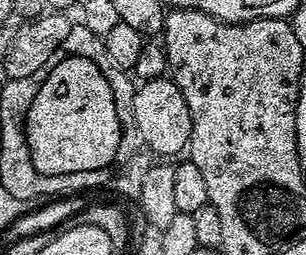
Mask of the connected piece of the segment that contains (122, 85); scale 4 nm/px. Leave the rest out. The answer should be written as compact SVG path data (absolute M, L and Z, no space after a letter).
M75 22L69 34L58 50L51 56L50 61L43 66L45 72L51 72L55 66L66 60L67 57L87 57L89 61L95 63L99 67L100 73L107 80L107 84L111 86L111 94L115 103L115 114L120 120L121 136L118 157L121 157L122 172L125 176L121 177L119 182L119 190L121 193L129 196L129 199L136 199L139 190L142 189L142 178L147 174L147 170L155 162L155 157L147 142L143 139L143 134L139 131L139 126L136 125L135 119L135 94L137 93L136 81L132 75L119 66L119 62L107 51L104 37L92 33L87 26L83 26L80 22Z

